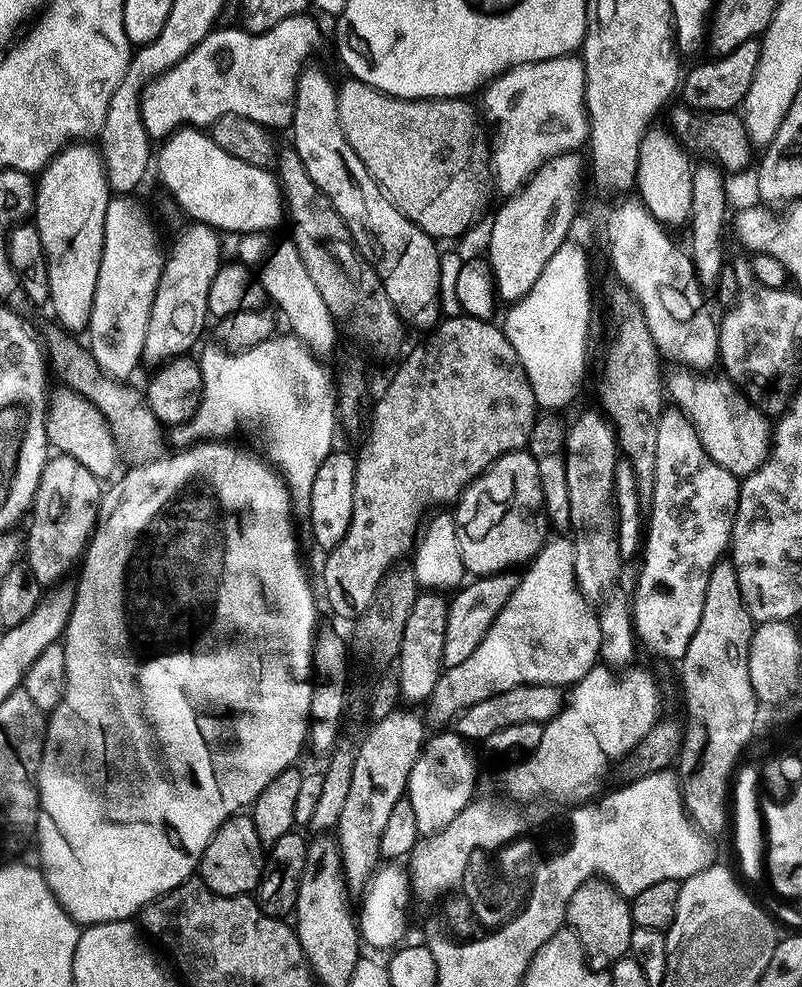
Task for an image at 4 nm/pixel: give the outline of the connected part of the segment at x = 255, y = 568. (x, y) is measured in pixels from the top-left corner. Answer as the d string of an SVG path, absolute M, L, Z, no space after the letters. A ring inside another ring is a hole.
M197 442L197 443L195 443L195 444L193 444L193 445L191 445L191 446L184 446L184 447L181 447L181 448L180 448L180 449L179 449L179 450L176 450L176 453L174 453L174 454L173 454L173 456L171 456L171 454L165 454L165 455L163 455L163 456L161 456L161 457L160 457L160 459L159 459L159 460L155 460L155 461L154 461L154 462L150 462L150 463L149 463L149 464L137 464L137 465L135 465L135 466L132 466L132 467L129 467L129 468L128 468L128 469L127 469L127 471L128 471L128 473L126 473L126 474L125 474L125 476L124 476L124 477L122 477L122 478L121 478L121 480L120 480L120 481L118 481L118 482L117 482L117 484L112 484L112 485L110 485L110 486L108 486L108 485L107 485L107 488L106 488L106 491L105 491L105 492L104 492L104 493L103 493L103 499L102 499L102 500L101 500L101 501L100 501L100 515L99 515L99 519L98 519L98 521L96 521L96 527L95 527L95 531L94 531L94 532L93 532L93 533L92 533L92 535L91 535L91 537L90 537L90 539L89 539L89 540L88 540L88 541L87 541L87 547L86 547L86 551L85 551L85 552L84 552L84 553L83 553L83 556L82 556L82 565L83 565L83 564L84 564L84 569L82 569L82 570L81 570L81 572L80 572L80 584L79 584L79 583L77 583L77 584L76 584L76 585L75 585L75 589L76 589L76 601L75 601L75 602L74 602L74 610L73 610L73 611L72 611L72 613L71 613L71 614L70 614L70 618L69 618L69 619L68 619L68 625L66 625L66 627L65 627L65 628L64 628L64 634L63 634L63 637L62 637L62 647L63 647L63 649L64 649L64 665L65 665L65 666L66 666L66 686L65 686L65 687L64 687L64 693L63 693L63 694L62 694L62 702L58 702L58 706L57 706L57 707L56 707L56 709L54 709L54 711L53 711L53 712L51 712L51 713L50 713L50 715L49 715L49 716L48 716L48 717L47 717L47 720L46 720L46 731L45 731L45 734L44 734L44 753L43 753L43 754L42 754L42 758L41 758L41 759L40 759L40 769L39 769L39 770L37 770L37 771L36 771L36 789L37 789L37 790L38 790L38 794L39 794L39 795L40 795L40 817L39 817L39 819L37 819L37 821L36 821L36 831L35 831L35 833L34 833L34 844L37 844L37 846L38 846L38 847L40 847L40 861L38 861L38 864L39 864L39 867L40 867L40 868L41 868L41 869L42 869L42 871L43 871L43 874L44 874L44 880L45 880L45 882L47 882L47 883L48 883L48 885L49 885L49 886L50 886L50 890L51 890L51 891L52 891L52 893L53 893L53 894L54 894L54 898L58 898L58 902L59 902L59 903L60 903L60 905L62 905L62 906L63 906L63 908L64 908L64 909L65 909L65 910L66 910L66 911L67 911L67 912L68 912L68 913L69 913L69 914L70 914L70 918L71 918L71 919L72 919L72 920L75 920L75 921L76 921L76 923L77 923L77 924L79 924L79 925L81 925L81 926L87 926L87 925L89 925L89 924L105 924L105 923L106 923L106 922L114 922L114 921L115 921L115 920L127 920L127 919L129 919L129 918L132 918L132 917L135 917L135 916L136 916L136 915L137 915L137 913L139 913L139 911L140 911L140 909L141 909L141 908L144 908L144 907L146 907L146 905L147 905L147 904L149 904L149 902L151 902L151 901L152 901L152 900L156 900L156 899L158 899L158 898L159 898L159 897L160 897L160 896L165 896L165 894L167 894L167 893L168 893L168 892L169 892L169 891L170 891L170 890L174 890L174 889L175 889L175 888L177 888L177 886L178 886L178 885L179 885L179 884L181 884L181 882L182 882L182 881L183 881L183 880L187 880L187 879L189 879L189 877L191 877L191 876L192 876L192 875L193 875L193 873L195 873L195 872L196 872L196 871L197 871L197 869L199 869L199 866L200 866L200 859L201 859L201 858L202 858L202 854L203 854L203 853L204 853L204 851L205 851L205 850L206 850L206 846L210 846L210 838L214 838L214 834L215 834L215 833L216 833L216 831L217 831L217 830L218 830L218 826L222 826L222 822L226 822L226 818L230 818L230 817L231 817L231 816L234 816L234 815L237 815L237 813L239 813L239 812L240 812L240 811L241 811L241 810L244 810L244 809L247 809L247 808L248 808L248 807L249 807L249 806L251 806L251 804L252 804L252 803L254 803L254 801L255 801L255 800L256 800L256 799L257 799L257 798L258 798L258 794L262 794L262 790L266 790L266 786L270 786L270 782L274 782L274 778L278 778L278 774L282 774L282 770L286 770L286 769L287 769L287 768L290 768L290 767L293 767L293 765L295 765L295 764L296 764L296 763L297 763L297 761L296 761L296 759L298 759L298 758L299 758L299 756L300 756L300 751L302 751L302 750L303 750L303 748L306 748L306 741L307 741L307 738L308 738L308 726L309 726L309 723L310 723L310 721L309 721L309 719L308 719L308 715L309 715L309 714L310 714L310 702L311 702L311 701L312 701L312 686L313 686L313 683L314 683L314 673L313 673L313 670L312 670L312 647L313 647L313 646L314 646L314 642L315 642L315 641L316 641L316 634L317 634L317 631L318 631L318 623L317 623L317 624L316 624L316 596L315 596L315 594L314 594L314 593L312 593L312 584L311 584L311 582L310 582L310 581L308 581L308 576L307 576L307 574L306 574L306 573L304 573L304 564L303 564L303 562L302 562L302 561L300 561L300 548L299 548L299 546L298 546L298 545L296 545L296 528L295 528L295 526L294 526L294 525L292 525L292 520L293 520L293 521L294 521L294 509L293 509L293 507L292 507L292 501L291 501L291 499L290 499L290 497L289 497L289 494L288 494L288 486L287 486L287 484L285 484L285 483L284 483L284 481L283 481L283 479L282 479L282 477L281 477L281 475L280 475L280 473L279 473L279 472L277 472L277 471L276 471L276 469L275 469L275 468L273 468L273 467L272 467L272 465L271 465L271 463L269 463L269 461L268 461L268 460L267 460L267 459L264 459L264 458L261 458L261 460L259 460L259 458L258 458L258 457L256 457L256 456L255 456L255 454L254 454L254 453L252 453L252 452L247 452L247 450L246 450L246 449L244 449L244 448L235 448L235 446L234 446L234 445L232 445L232 444L228 444L228 443L232 443L232 442Z

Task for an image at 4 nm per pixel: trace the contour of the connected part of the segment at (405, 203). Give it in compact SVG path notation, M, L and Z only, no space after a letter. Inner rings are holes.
M355 78L345 79L345 84L339 85L337 91L338 118L341 119L342 130L345 132L346 141L354 148L355 154L361 158L366 170L376 179L378 186L388 196L394 204L412 223L416 223L422 231L437 241L452 240L455 236L460 236L484 211L488 208L488 195L493 195L494 184L490 179L490 144L486 139L486 128L482 123L482 116L467 103L464 98L433 98L430 100L403 100L400 96L387 96L384 92L379 92L376 88L364 84Z

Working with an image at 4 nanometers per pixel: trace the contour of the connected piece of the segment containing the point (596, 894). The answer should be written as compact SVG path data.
M593 878L578 886L578 890L574 890L570 898L564 919L567 927L580 939L580 945L583 946L584 955L591 967L608 970L618 958L629 955L630 934L634 927L632 906L607 880Z

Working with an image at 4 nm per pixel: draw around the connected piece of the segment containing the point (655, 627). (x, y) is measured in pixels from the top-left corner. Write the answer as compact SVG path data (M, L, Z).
M661 411L658 418L658 438L654 453L654 494L652 506L646 512L646 539L642 545L640 577L636 589L630 592L632 627L639 647L660 660L679 662L690 646L698 618L702 618L702 602L706 602L706 582L710 570L729 551L732 543L732 523L740 497L740 480L730 470L718 466L702 446L696 431L683 412Z

